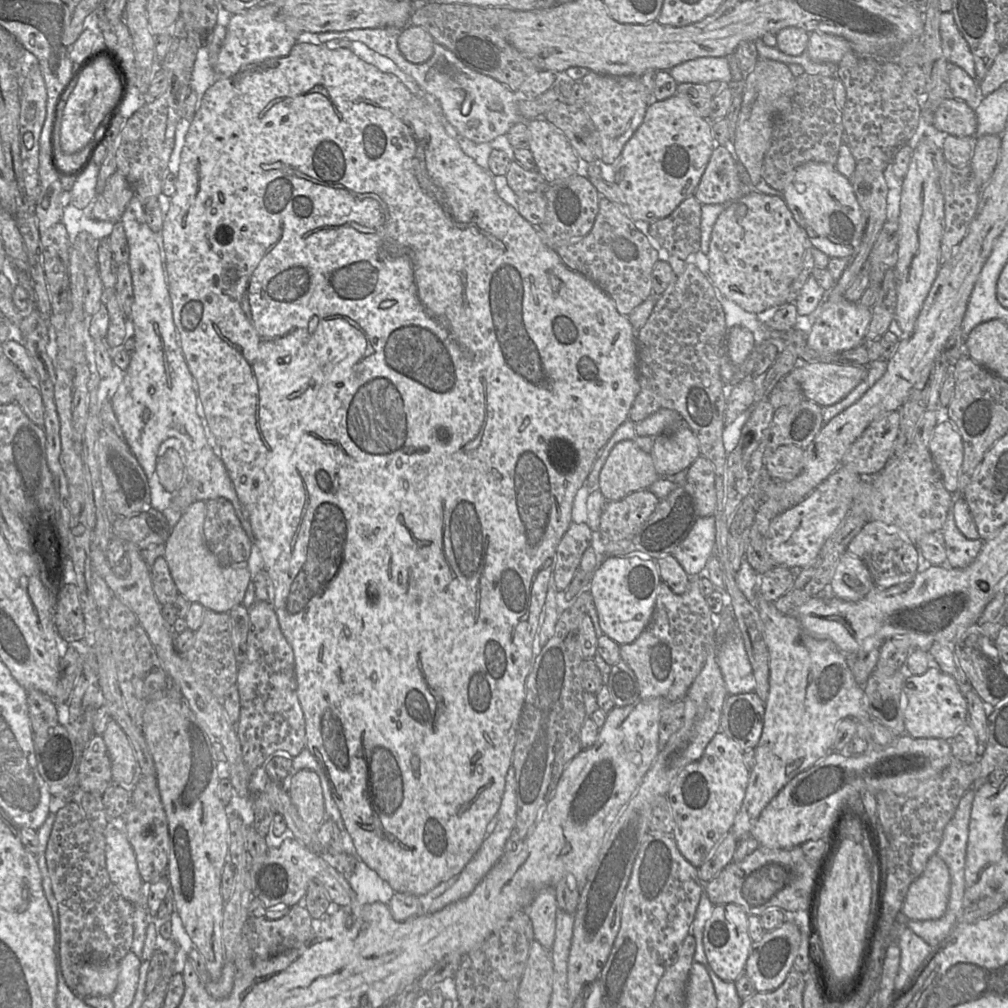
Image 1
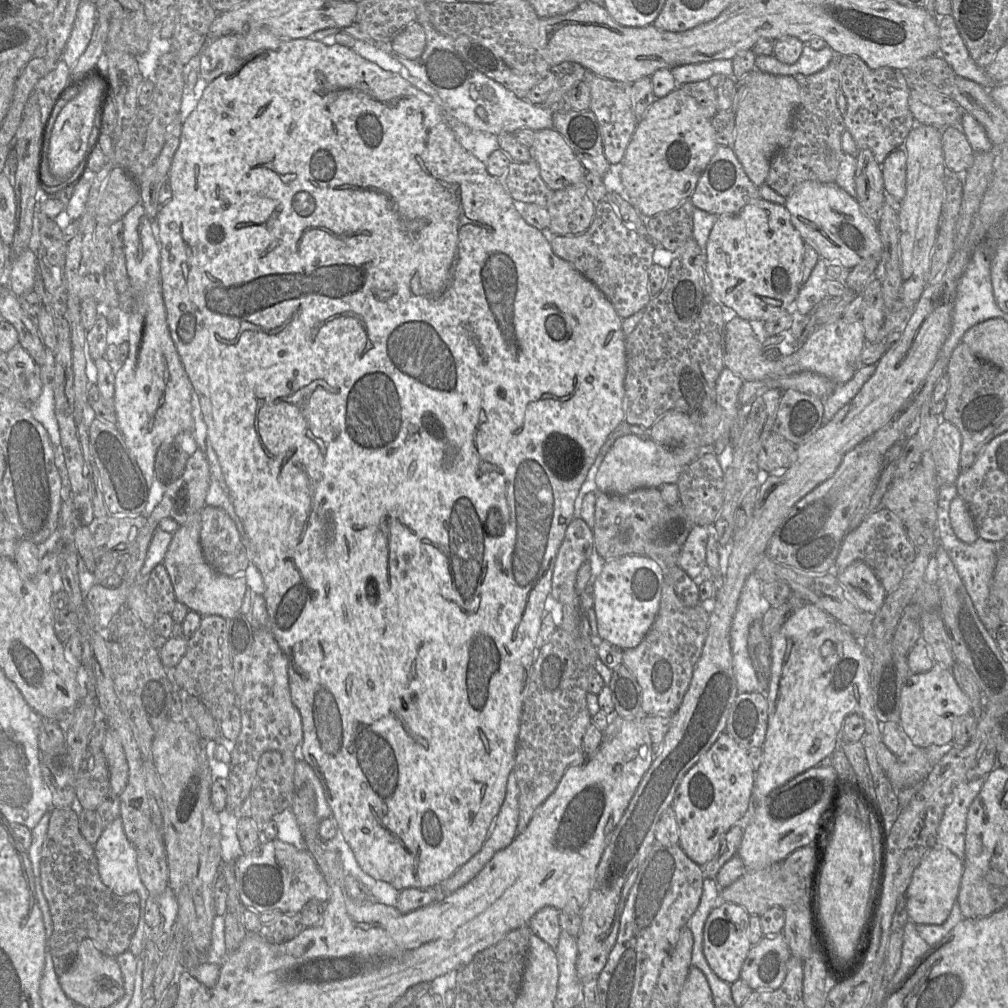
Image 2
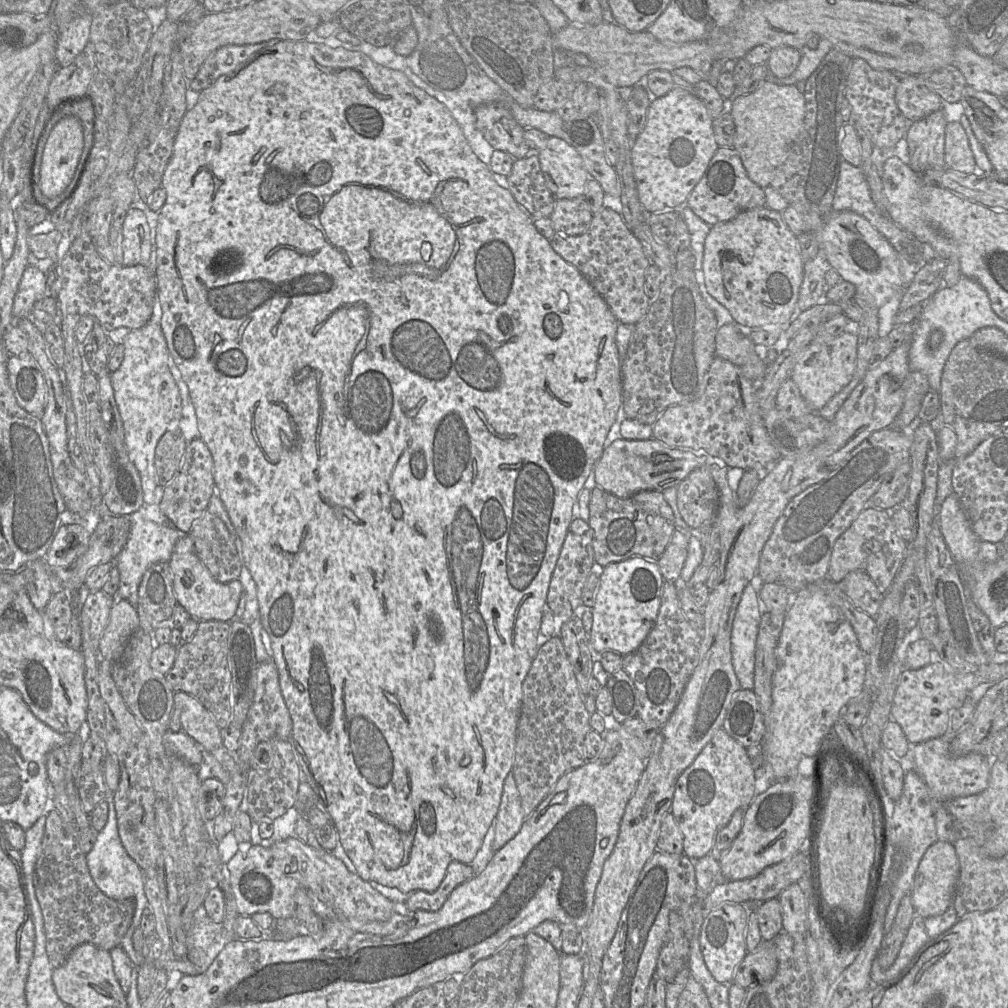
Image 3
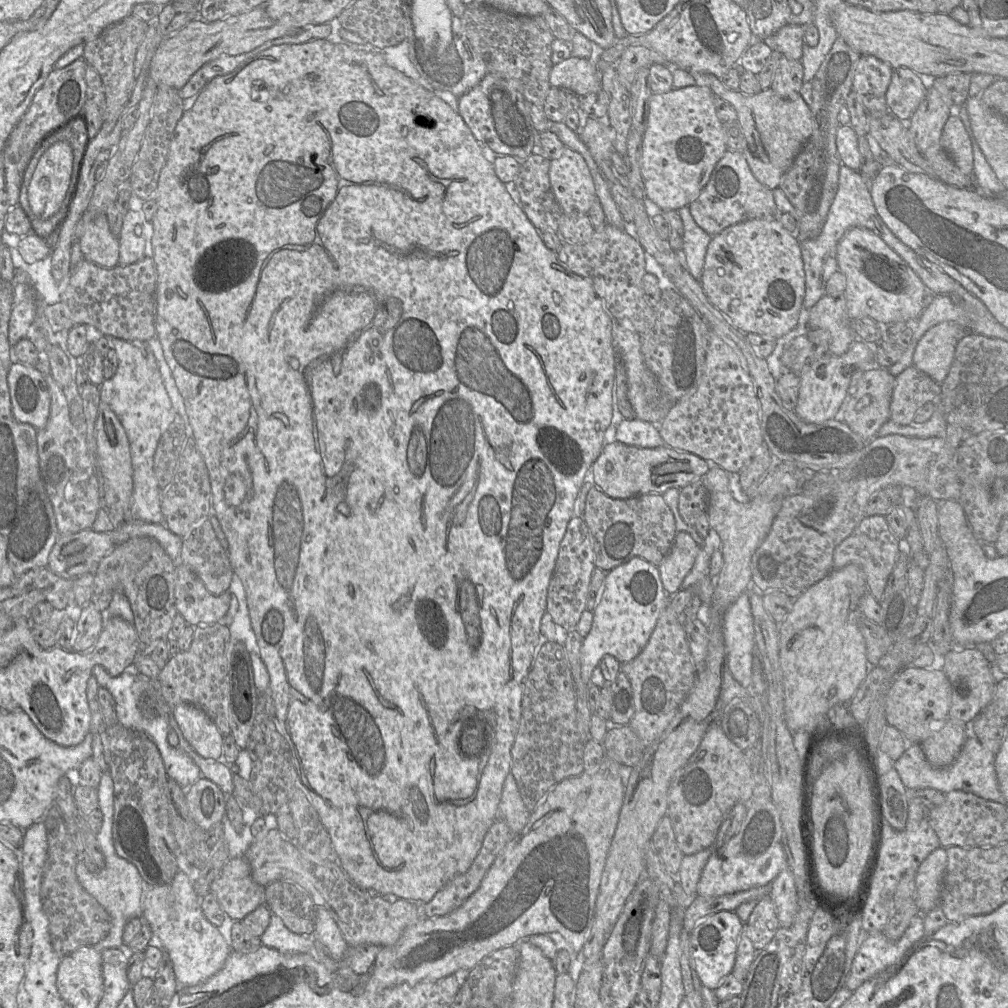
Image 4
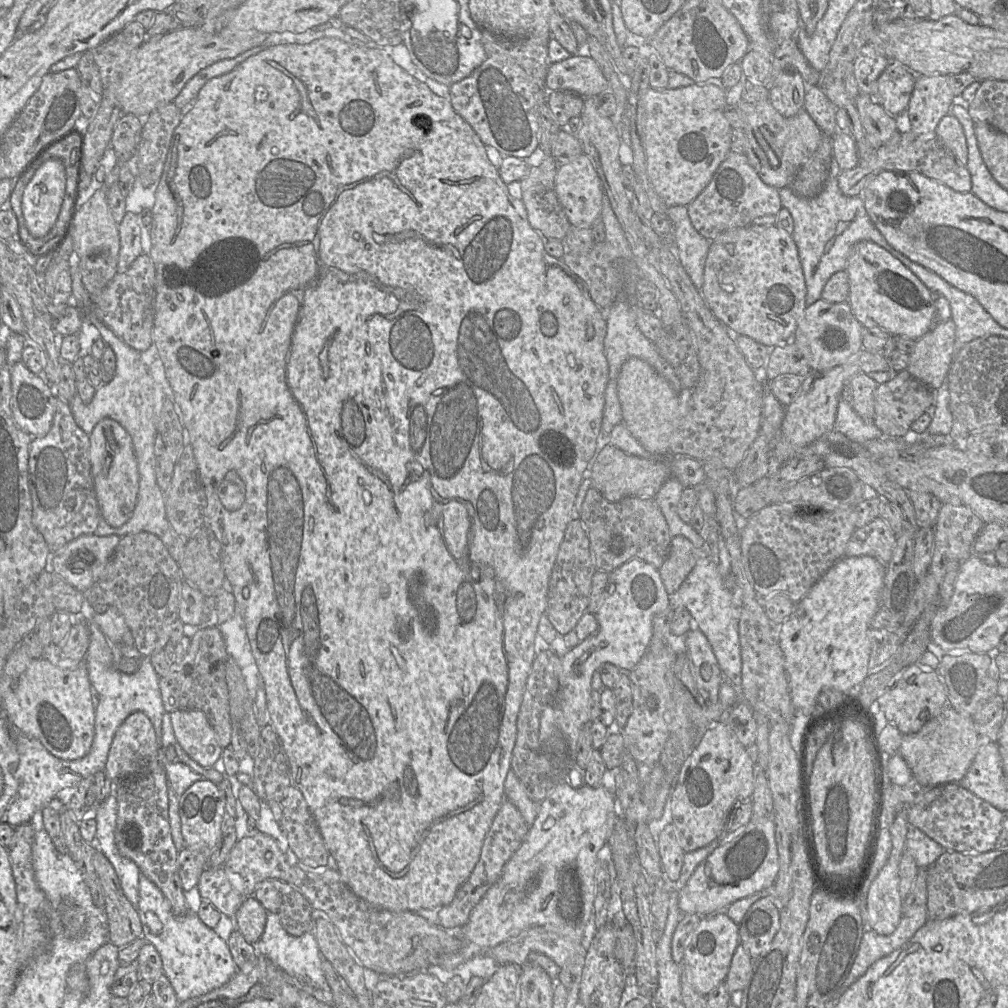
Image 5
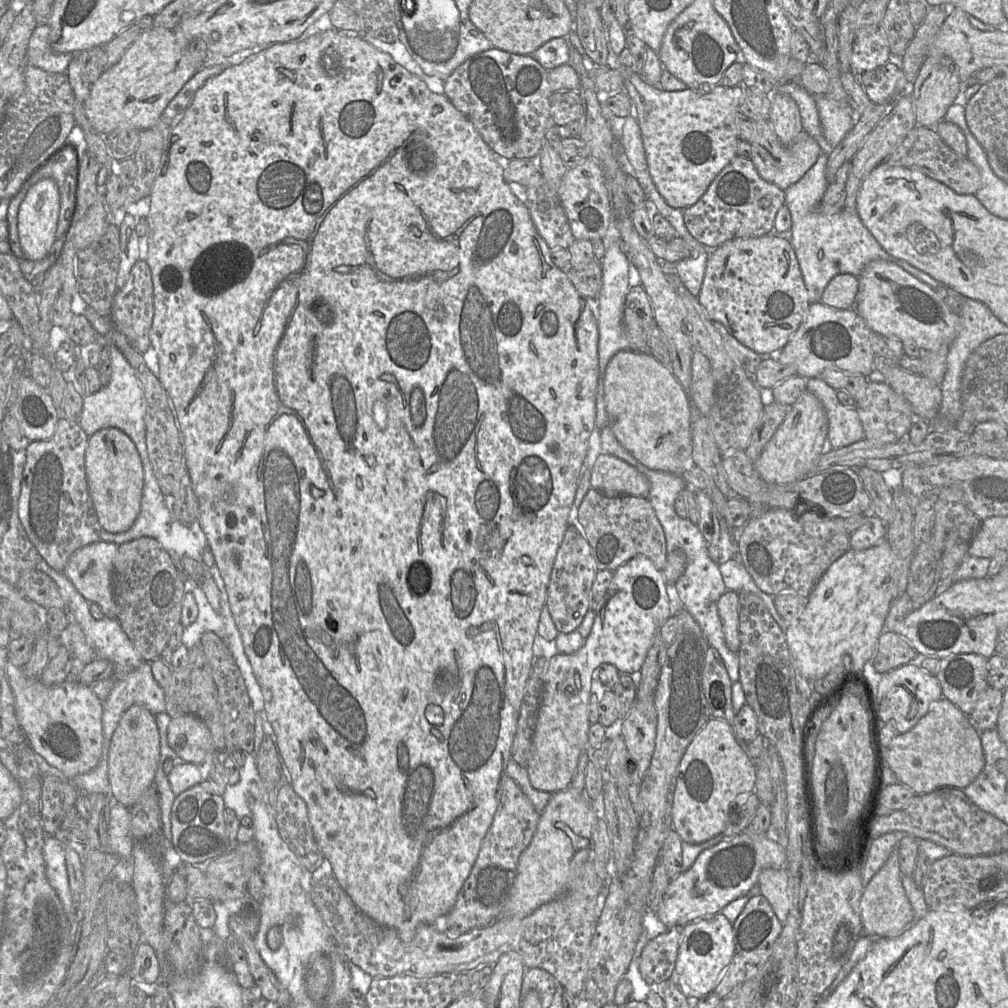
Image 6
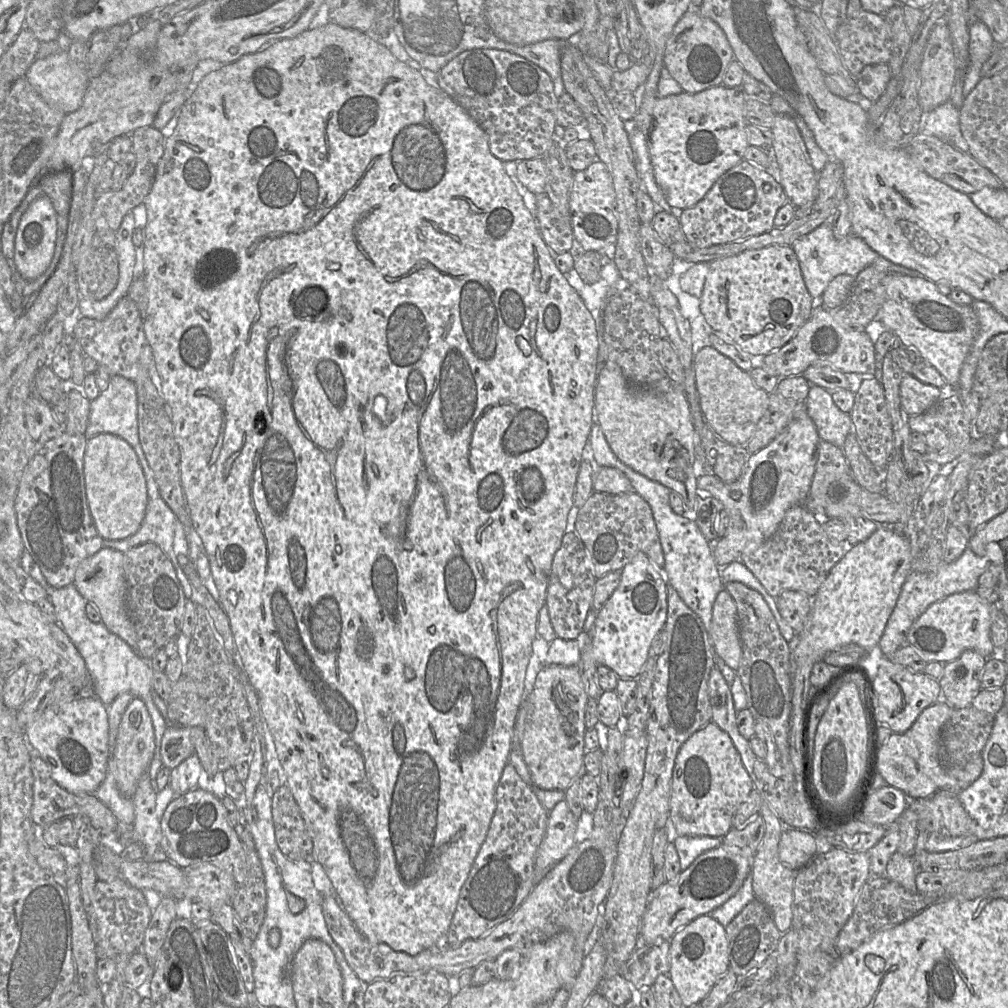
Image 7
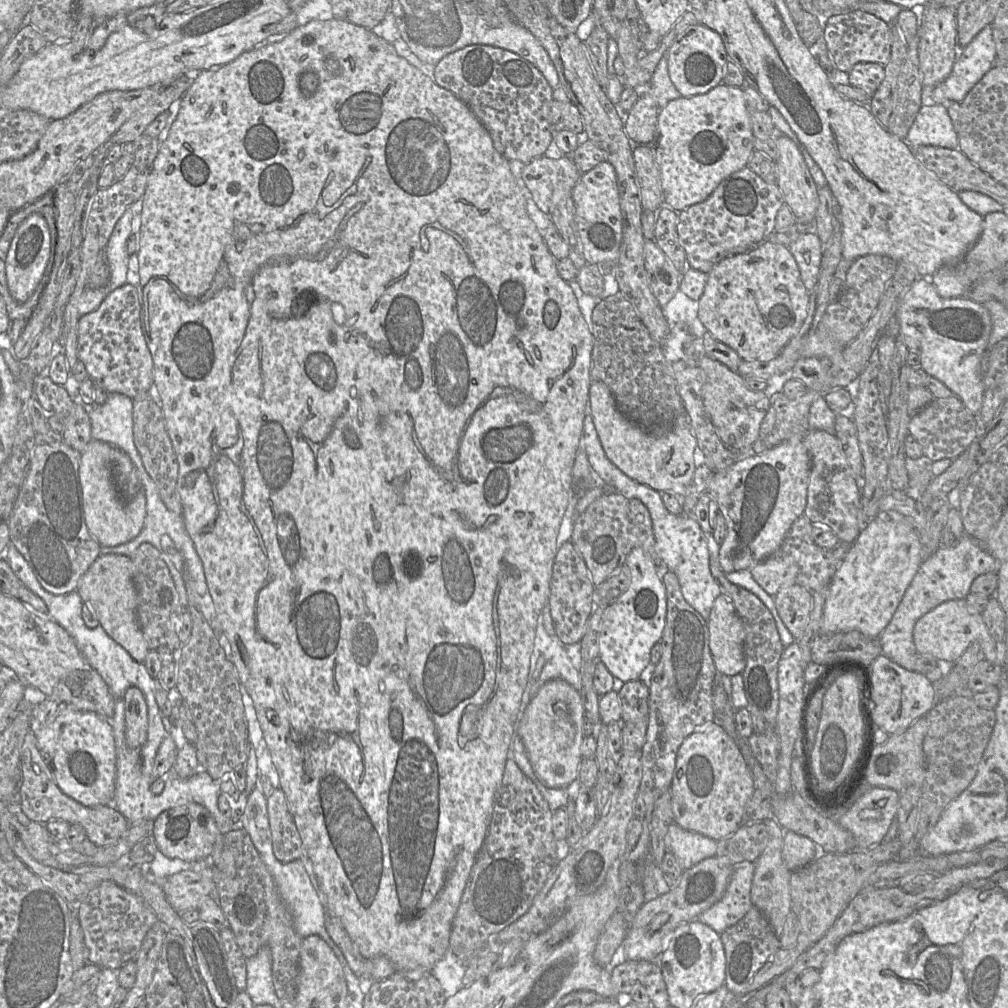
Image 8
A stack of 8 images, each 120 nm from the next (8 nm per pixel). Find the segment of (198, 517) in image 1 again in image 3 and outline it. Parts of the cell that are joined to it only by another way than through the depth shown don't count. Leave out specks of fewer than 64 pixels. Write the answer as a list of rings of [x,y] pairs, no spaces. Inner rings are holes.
[[[189,534],[183,535],[176,542],[169,566],[173,574],[173,589],[177,603],[184,607],[190,616],[198,621],[232,620],[243,590],[236,579],[228,583],[216,581],[196,554],[194,542]]]

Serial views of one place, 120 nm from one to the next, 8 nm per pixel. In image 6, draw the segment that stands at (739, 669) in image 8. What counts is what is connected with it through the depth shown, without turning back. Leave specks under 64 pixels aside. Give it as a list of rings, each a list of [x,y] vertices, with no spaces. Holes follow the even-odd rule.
[[[726,591],[717,602],[726,645],[735,653],[740,647],[738,603],[738,594],[733,591]]]

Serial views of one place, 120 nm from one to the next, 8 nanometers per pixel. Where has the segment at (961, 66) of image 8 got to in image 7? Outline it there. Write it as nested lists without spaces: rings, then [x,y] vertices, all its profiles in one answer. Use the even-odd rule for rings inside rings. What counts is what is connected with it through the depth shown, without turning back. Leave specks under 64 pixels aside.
[[[981,20],[969,26],[969,63],[962,89],[964,98],[980,81],[981,68],[994,51],[995,45],[988,27]]]

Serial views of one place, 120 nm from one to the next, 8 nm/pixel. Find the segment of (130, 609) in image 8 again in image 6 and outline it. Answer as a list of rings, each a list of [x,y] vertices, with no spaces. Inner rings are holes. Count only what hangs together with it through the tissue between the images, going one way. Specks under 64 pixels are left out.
[[[98,541],[77,549],[69,558],[63,571],[77,591],[89,602],[100,606],[106,617],[117,618],[117,605],[113,595],[114,560],[118,545]]]

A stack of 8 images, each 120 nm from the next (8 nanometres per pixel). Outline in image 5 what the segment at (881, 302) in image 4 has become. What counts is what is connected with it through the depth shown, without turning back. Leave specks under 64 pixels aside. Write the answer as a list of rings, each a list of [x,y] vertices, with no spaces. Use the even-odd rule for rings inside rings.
[[[871,241],[855,245],[845,270],[849,276],[848,303],[863,327],[877,327],[892,336],[914,340],[936,324],[936,306],[930,290],[901,261]]]

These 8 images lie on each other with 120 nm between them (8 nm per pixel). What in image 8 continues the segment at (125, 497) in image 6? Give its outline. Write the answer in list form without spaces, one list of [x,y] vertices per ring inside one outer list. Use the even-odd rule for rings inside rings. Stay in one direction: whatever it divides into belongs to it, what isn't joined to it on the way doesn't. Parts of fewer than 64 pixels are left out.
[[[92,440],[81,452],[79,465],[85,522],[91,535],[102,547],[114,547],[130,542],[141,533],[146,518],[146,496],[142,484],[131,501],[125,502],[120,497],[110,470],[111,448],[108,443]]]

